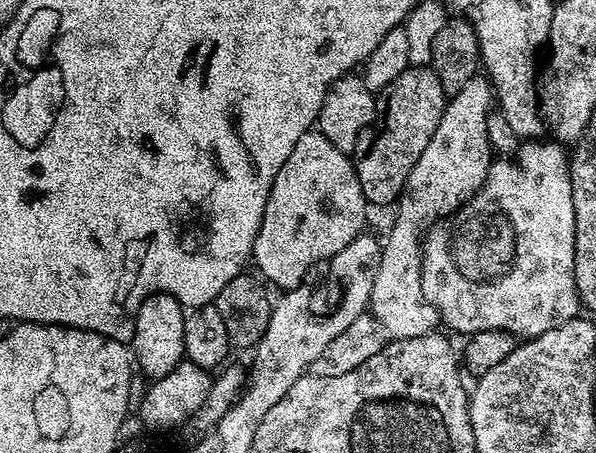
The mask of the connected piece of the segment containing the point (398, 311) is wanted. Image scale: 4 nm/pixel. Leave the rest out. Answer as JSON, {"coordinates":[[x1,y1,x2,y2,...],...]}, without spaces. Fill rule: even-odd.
{"coordinates":[[463,105,463,113,459,109,446,109,437,131,433,131,433,139,429,139,429,147,425,147,421,159,417,159,417,167,407,180,407,187,403,190,398,202,399,214,387,233,379,255,379,266,374,269,375,278,371,288,370,316,379,322,379,328,388,338,409,339,417,335,434,333,440,328,439,312,425,299,422,294,422,253,421,242,424,240,426,225,434,217,443,217,454,211,458,205,474,198,483,189,488,171,491,170,493,148,490,142,483,145,483,129,475,129,475,109,471,105]]}

